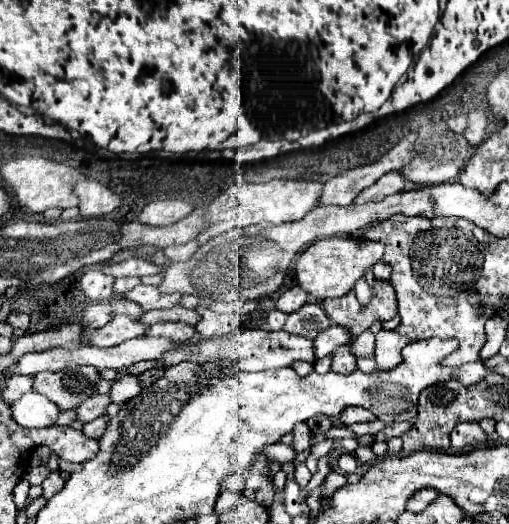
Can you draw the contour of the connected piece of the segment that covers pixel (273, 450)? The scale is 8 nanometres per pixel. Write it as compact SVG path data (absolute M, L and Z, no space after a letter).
M273 444L273 446L265 446L259 456L267 456L271 462L279 462L279 464L285 464L285 462L291 462L295 458L295 452L291 452L289 446L283 446L283 444Z

